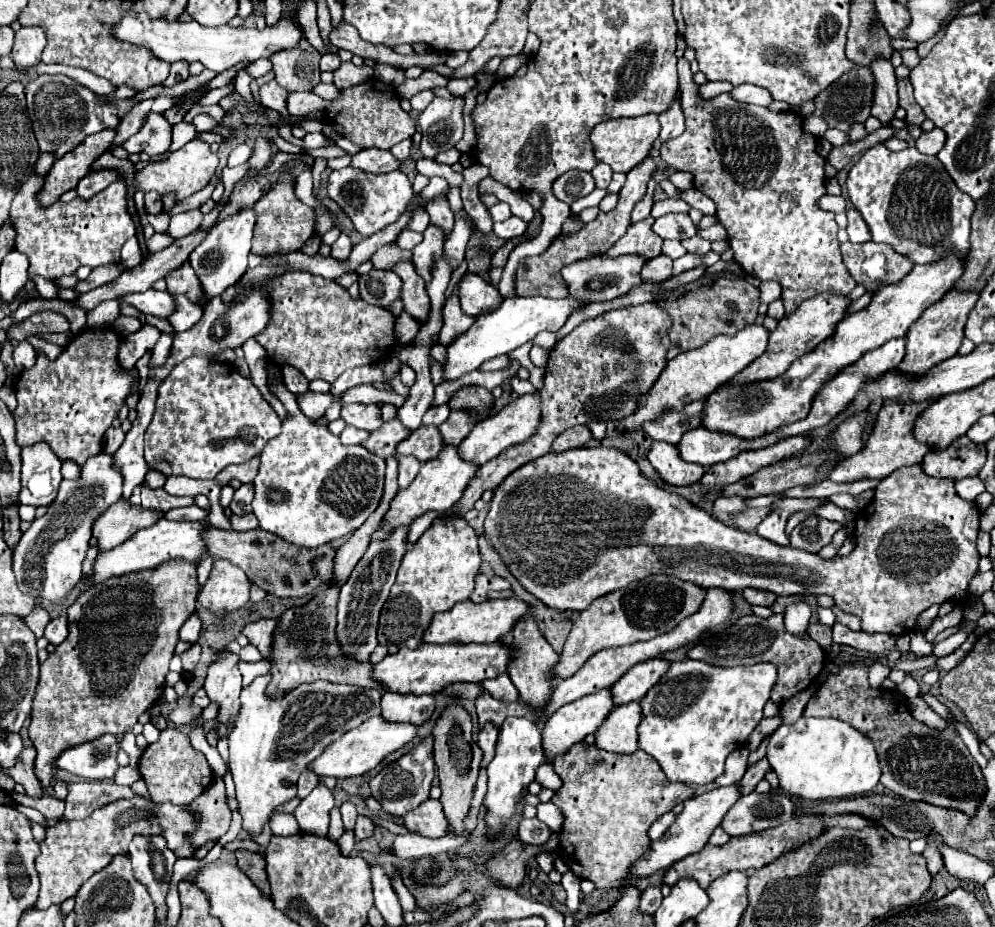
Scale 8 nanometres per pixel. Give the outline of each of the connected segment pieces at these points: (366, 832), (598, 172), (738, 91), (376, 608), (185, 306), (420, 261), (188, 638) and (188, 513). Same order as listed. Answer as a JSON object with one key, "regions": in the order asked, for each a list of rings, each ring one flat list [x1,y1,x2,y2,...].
{"regions":[[[358,817,356,827,354,827,354,837,356,837,356,841,368,839,372,833,374,833,374,823,372,823,372,819,370,819,370,817]],[[600,163,600,165,596,165,594,169,592,169,592,177,596,179,596,187,600,187,600,189,608,189,608,185,610,185,610,179,612,179,612,169,610,169,610,165,606,165,606,163]],[[738,85,730,91,730,97,734,97,734,101,742,101,742,103,750,103,750,105,762,105,766,107,772,97,766,89,756,87,756,85]],[[396,529,390,539,386,541,372,541,364,557,354,567,350,579,342,585,340,597,338,597,338,627,336,635,342,645,342,649,352,655,358,661,368,661,370,653,378,645,376,629,378,629,378,617,382,611,382,605,388,599,390,587,394,585,396,571,400,567,400,561,408,549,406,543,408,529]],[[172,295,174,297,174,313,170,313,170,319,168,323,172,325,172,329,176,333,180,331,186,331,190,329,190,325,196,325,202,317,202,307,194,301,190,301,188,297,182,297,182,295]],[[430,225,424,231,424,241,412,249,412,255,416,257,416,273,428,283,434,263,442,253,442,243,444,243,444,233,442,229]],[[196,615,188,617,186,623,180,629,180,639,186,641,186,643,196,643,198,641,198,635,200,635,200,625,202,623,200,623,200,619]],[[190,505,190,507,180,507,180,509,170,509,164,513,166,519,170,521,200,521,206,519,206,511,200,509,198,505]]]}

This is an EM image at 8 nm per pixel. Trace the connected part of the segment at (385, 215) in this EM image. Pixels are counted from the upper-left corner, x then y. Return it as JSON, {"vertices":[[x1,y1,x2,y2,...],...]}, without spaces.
{"vertices":[[344,167,344,169,332,171,328,179,328,197,334,199,344,209,344,213,352,219,356,231,362,233,364,237,370,237,376,231,384,229,386,225,394,223,404,213,412,195,414,195,412,185,402,171,372,175,362,169]]}

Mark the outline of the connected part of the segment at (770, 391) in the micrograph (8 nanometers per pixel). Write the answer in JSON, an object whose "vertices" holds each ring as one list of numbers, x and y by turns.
{"vertices":[[950,253,948,257,936,263,928,263,922,267,914,265,912,273,902,277,902,281,878,289,868,307,844,317,830,339,822,341,814,351,796,359,784,375,774,377,770,381,754,381,752,385,726,383,718,387,706,399,702,427,716,433,730,433,740,439,754,439,772,433,782,425,790,425,794,421,804,419,812,407,816,393,826,381,836,377,848,365,856,363,864,353,882,347,890,339,904,337,908,327,922,315,922,311,952,289,954,281,964,271,964,261,966,259]]}

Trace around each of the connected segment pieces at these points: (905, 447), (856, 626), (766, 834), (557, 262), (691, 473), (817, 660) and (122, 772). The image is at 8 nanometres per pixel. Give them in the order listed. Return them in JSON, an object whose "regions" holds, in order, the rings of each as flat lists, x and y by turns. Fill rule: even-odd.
{"regions":[[[886,401,886,405,882,405,872,437,868,439,866,449,858,451,856,455,852,455,850,459,842,461,832,473,830,473,830,481,834,483,846,483,846,481,858,481,858,479,884,479,890,473,894,473,900,467,906,465,916,465,922,463,924,455,932,449,930,443,920,443,914,437,914,421,920,417,920,413,930,405,932,401,922,401,922,405,918,403,910,403,910,405,898,405,898,401]],[[836,605,832,607,832,611,836,613,836,621,838,621,838,623,850,627,852,631,860,631,860,619,858,619,858,617,854,617,854,615,850,615,850,613,844,613,844,611,838,609]],[[836,815,836,817,792,817,788,823,782,823,778,827,766,829,762,833,752,833,752,835,744,835,744,837,732,837,726,845,716,847,716,845,706,845,700,853,688,855,682,861,674,863,666,873,662,883,672,887,676,885,680,879,694,879,698,881,698,885,702,889,708,889,708,885,718,879,724,873,730,871,746,871,746,869,762,869,764,865,772,863,774,859,778,859,782,853,792,851,796,847,802,847,808,839,818,837,822,831,830,829,830,827,848,827,848,829,864,829,864,825,872,825,868,819,860,817,860,815]],[[648,157,642,165,638,165,636,169,632,169,628,173,628,179,624,183,624,187,620,189,620,197,618,197,618,205,616,209,612,209,610,213,600,213,594,221,586,223,582,229,568,233,568,235,558,235,554,239,554,243,538,257,526,257,526,261,520,261,518,269,516,269,516,283,514,283,514,291,518,297,534,297,534,295,542,295,548,299,562,299,568,295,566,283,562,281,560,269,564,265,570,265,574,261,580,259,588,259,588,257,596,257,606,253,606,249,610,249,630,227,630,213,634,209,634,205,646,195,646,185,654,175,654,161]],[[654,443,648,453,648,461,660,473,662,481,668,485,686,487,686,485,700,481,700,477,704,475,704,467,682,461,682,457,678,455,678,449,674,445]],[[756,615,738,617,728,629,702,637,694,647,690,647,688,657,706,661,716,667,734,667,734,665,756,663,756,661,774,663,778,669,778,681,774,683,772,689,772,701,780,705,792,695,810,687,814,679,820,675,824,665,824,649,808,635,794,637,792,633,786,633,784,615,772,615,768,619]],[[120,767,118,771,116,771,116,775,114,775,114,781,116,783,120,783,120,785,132,785,132,783,136,783,140,779,140,773,138,773,138,769,134,769,134,767]]]}

